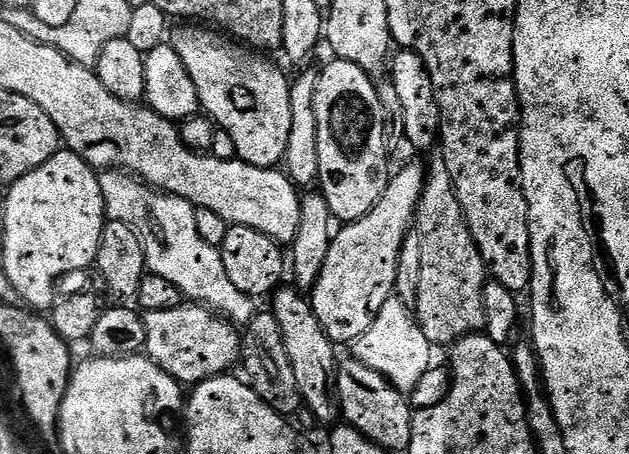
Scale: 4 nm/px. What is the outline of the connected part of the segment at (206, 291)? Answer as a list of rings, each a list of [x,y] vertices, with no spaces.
[[[121,170],[102,171],[99,174],[99,183],[107,202],[108,219],[129,224],[142,235],[150,273],[165,276],[165,280],[181,288],[184,299],[198,302],[216,314],[230,318],[236,324],[246,324],[255,317],[256,303],[245,292],[237,289],[233,280],[229,280],[220,247],[205,244],[205,240],[201,240],[195,215],[196,207],[187,199],[160,192]]]

